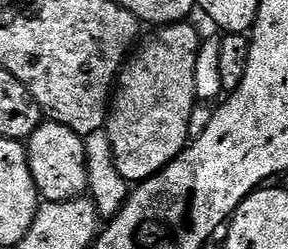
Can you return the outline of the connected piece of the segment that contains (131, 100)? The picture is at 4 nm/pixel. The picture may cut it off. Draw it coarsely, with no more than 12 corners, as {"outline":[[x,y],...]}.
{"outline":[[174,23],[132,54],[107,114],[115,167],[157,176],[190,140],[203,37]]}

